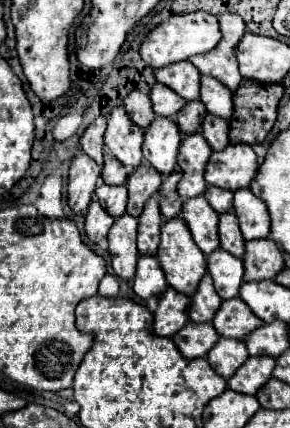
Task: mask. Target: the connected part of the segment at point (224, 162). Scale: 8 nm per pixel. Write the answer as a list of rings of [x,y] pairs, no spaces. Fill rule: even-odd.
[[[229,144],[211,154],[205,168],[205,182],[233,192],[237,188],[247,188],[257,168],[257,156],[249,144]]]

